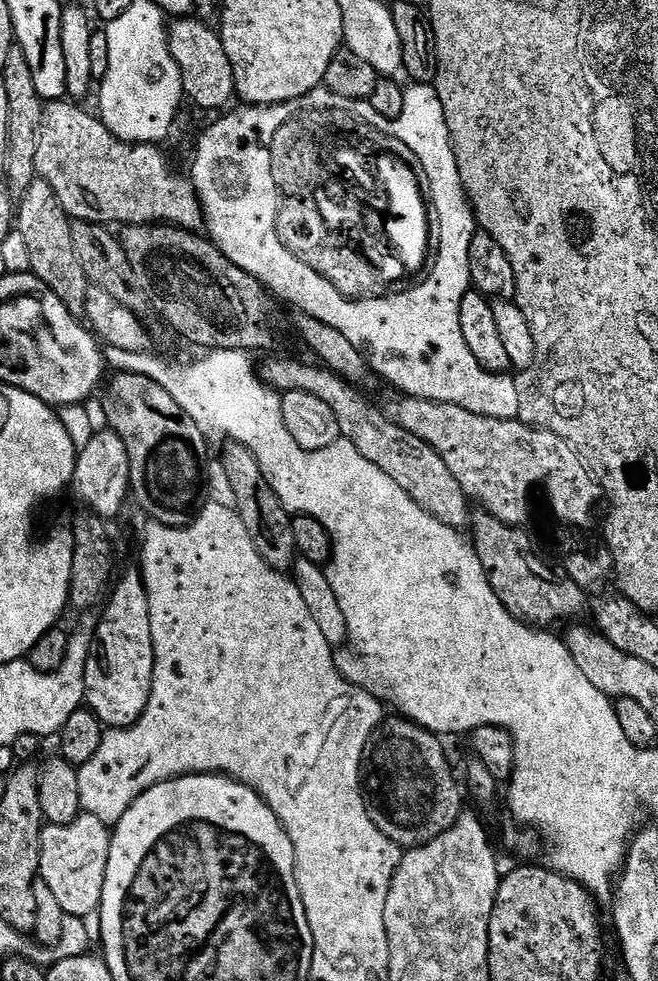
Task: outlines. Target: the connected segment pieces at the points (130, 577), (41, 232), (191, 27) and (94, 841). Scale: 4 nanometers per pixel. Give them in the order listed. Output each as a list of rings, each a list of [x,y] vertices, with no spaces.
[[[132,570],[119,577],[110,597],[103,605],[98,616],[96,639],[92,641],[92,653],[86,662],[86,682],[84,699],[89,712],[104,723],[105,729],[129,728],[142,718],[152,693],[152,675],[154,674],[154,638],[150,630],[150,598],[146,594],[144,577],[139,571]]]
[[[39,178],[30,182],[24,195],[19,197],[18,207],[14,212],[14,224],[26,241],[32,275],[38,277],[46,286],[50,286],[50,290],[54,290],[58,298],[62,298],[70,314],[78,318],[83,317],[90,285],[86,278],[86,270],[82,270],[78,263],[78,254],[74,250],[74,241],[70,234],[72,220],[62,202],[58,202],[58,194],[54,194],[50,182]]]
[[[176,18],[168,28],[168,45],[174,62],[178,62],[178,70],[182,74],[184,95],[193,100],[200,108],[212,112],[215,108],[227,109],[236,96],[234,70],[230,66],[230,58],[226,58],[226,50],[220,41],[219,31],[195,18]]]
[[[87,814],[69,824],[48,824],[42,829],[39,879],[50,886],[65,916],[88,918],[99,909],[111,841],[109,825]]]

